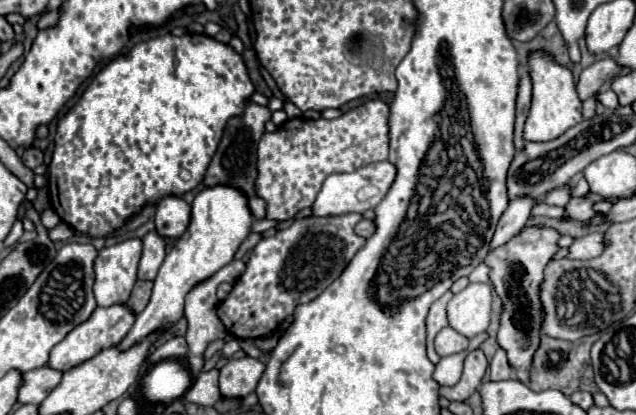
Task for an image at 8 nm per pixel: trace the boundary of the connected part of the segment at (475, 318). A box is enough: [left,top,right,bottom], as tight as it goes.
[447,284,493,338]

